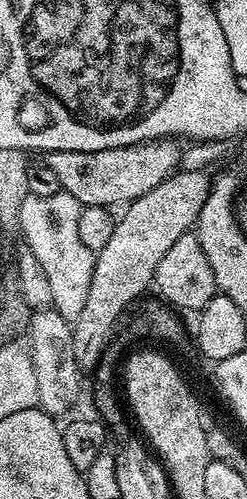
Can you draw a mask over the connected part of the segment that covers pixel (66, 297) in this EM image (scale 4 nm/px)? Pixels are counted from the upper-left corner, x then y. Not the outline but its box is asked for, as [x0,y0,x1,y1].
[18,193,96,324]

